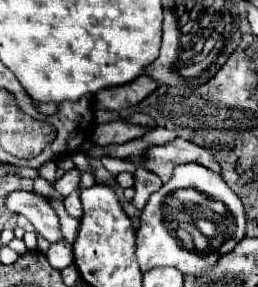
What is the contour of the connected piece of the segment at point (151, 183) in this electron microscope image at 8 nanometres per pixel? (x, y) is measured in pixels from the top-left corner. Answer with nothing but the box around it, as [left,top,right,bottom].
[133,167,161,207]

